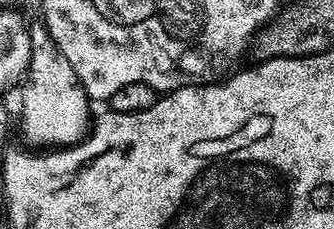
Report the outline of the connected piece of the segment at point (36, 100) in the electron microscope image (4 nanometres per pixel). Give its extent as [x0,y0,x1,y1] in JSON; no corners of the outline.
[22,43,92,147]

